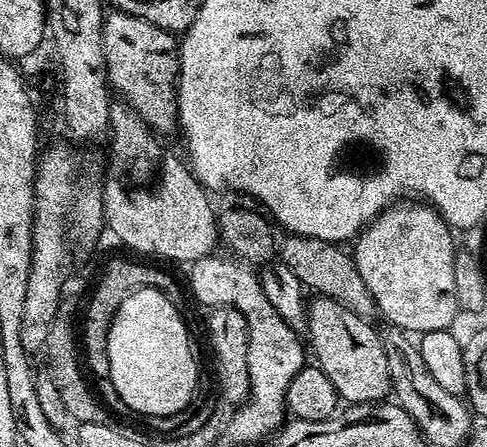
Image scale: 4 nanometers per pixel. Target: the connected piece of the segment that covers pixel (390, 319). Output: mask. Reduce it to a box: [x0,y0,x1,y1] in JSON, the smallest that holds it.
[353,201,461,333]

